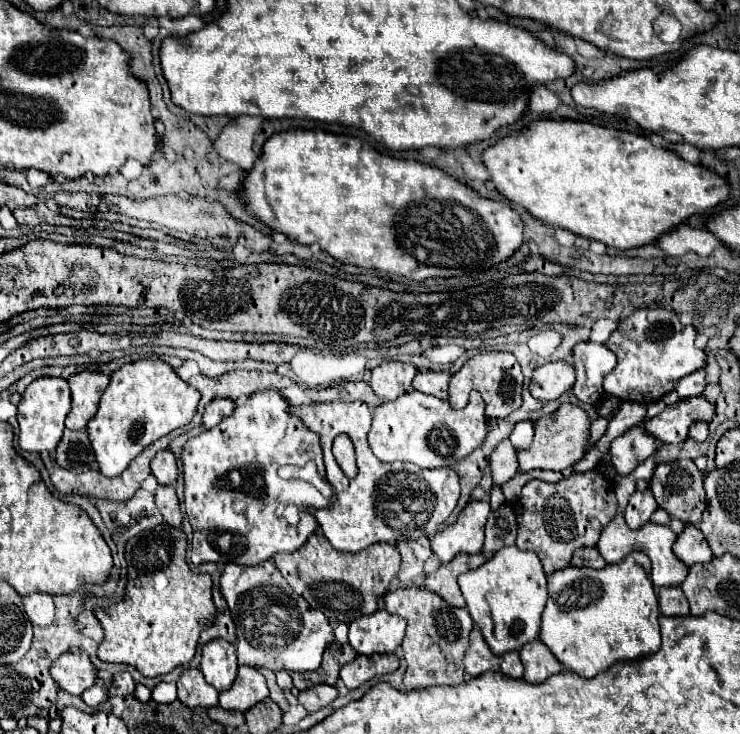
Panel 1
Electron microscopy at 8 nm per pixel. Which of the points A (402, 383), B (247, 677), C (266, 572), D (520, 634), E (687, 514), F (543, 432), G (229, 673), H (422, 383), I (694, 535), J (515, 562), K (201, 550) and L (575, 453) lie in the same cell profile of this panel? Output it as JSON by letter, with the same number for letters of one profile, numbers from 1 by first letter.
{"A":1,"B":2,"C":3,"D":4,"E":5,"F":6,"G":7,"H":8,"I":9,"J":4,"K":10,"L":6}

